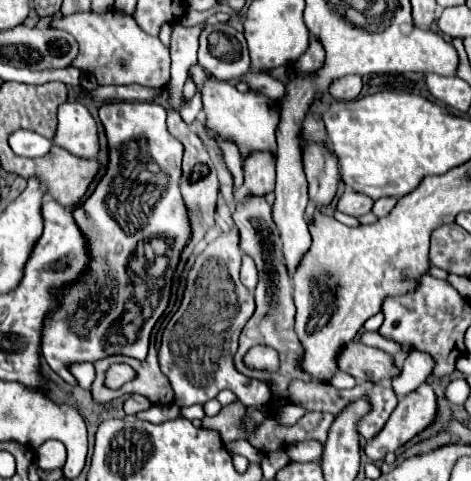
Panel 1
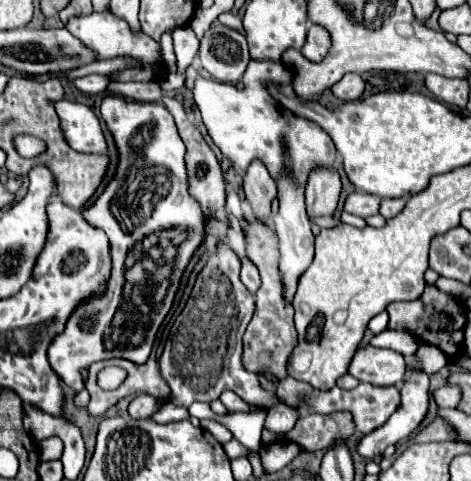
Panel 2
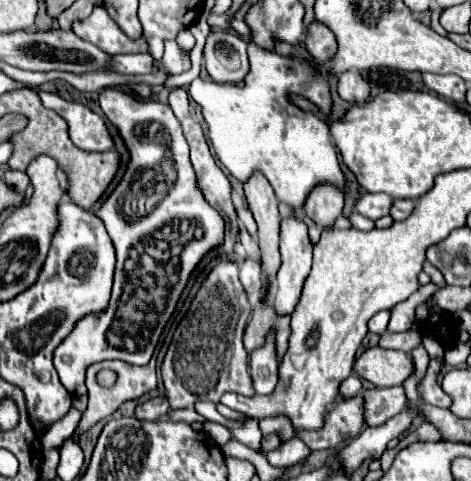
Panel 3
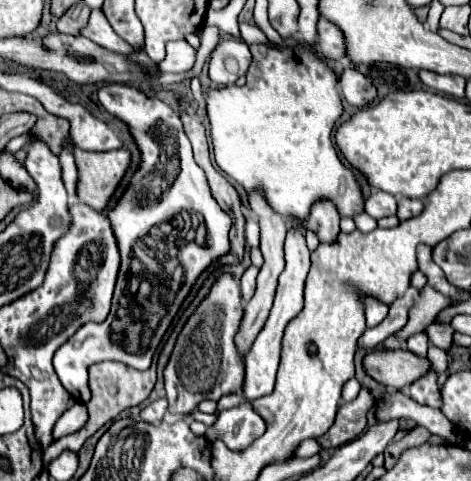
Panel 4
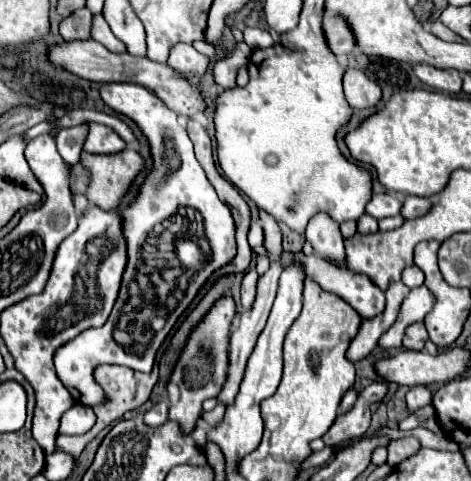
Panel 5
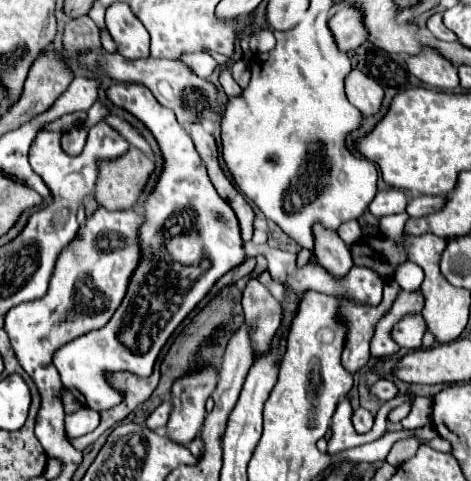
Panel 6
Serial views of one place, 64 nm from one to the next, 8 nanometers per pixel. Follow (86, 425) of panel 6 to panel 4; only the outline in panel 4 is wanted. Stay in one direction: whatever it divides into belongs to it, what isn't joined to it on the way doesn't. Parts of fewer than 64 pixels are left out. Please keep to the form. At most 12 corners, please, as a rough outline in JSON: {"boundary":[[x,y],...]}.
{"boundary":[[84,404],[66,410],[52,438],[60,440],[66,434],[80,430],[88,420]]}

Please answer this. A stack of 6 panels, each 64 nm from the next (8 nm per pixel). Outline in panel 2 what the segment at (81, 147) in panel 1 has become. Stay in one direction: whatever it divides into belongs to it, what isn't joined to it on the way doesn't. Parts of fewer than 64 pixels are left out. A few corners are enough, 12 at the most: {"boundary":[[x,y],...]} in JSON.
{"boundary":[[56,102],[70,148],[106,154],[100,122],[88,106]]}

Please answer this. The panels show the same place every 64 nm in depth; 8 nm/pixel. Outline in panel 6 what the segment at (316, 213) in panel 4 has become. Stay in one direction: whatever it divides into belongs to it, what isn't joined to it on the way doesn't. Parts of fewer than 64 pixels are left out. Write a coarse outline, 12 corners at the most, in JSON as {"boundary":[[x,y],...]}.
{"boundary":[[316,224],[314,254],[336,276],[354,266],[338,232]]}

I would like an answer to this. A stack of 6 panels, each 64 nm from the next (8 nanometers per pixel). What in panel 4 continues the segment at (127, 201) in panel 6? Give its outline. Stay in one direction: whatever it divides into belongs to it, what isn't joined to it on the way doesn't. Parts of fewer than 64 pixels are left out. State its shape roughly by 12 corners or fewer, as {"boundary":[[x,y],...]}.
{"boundary":[[74,146],[78,200],[104,210],[130,164],[124,148]]}

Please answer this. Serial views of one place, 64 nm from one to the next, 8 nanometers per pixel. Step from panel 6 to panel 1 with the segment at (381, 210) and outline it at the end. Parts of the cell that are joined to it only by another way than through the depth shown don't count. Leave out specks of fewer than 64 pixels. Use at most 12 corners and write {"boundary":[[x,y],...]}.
{"boundary":[[346,190],[338,210],[348,216],[370,212],[372,198]]}

